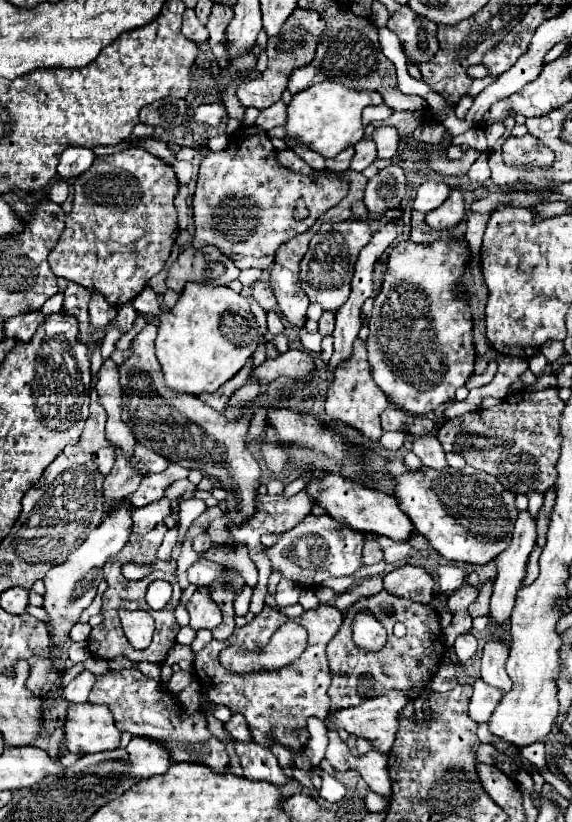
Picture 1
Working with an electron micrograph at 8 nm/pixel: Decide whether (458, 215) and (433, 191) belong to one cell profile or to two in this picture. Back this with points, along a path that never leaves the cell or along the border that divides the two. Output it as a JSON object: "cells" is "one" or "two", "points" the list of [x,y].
{"cells":"two","points":[[426,214],[438,208],[440,204],[443,204],[448,199],[448,196],[450,195],[452,189]]}

